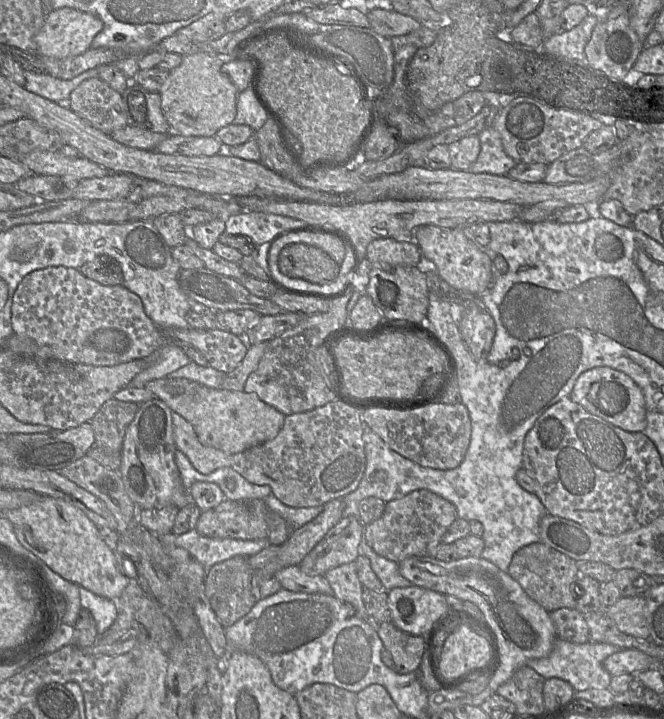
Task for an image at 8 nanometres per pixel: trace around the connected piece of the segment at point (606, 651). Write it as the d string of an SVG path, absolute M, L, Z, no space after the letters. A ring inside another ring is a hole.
M556 638L552 651L549 655L530 660L526 663L539 675L545 679L560 678L569 682L576 691L587 689L607 689L610 686L612 676L604 668L604 660L613 653L620 651L621 648L615 645L588 641L578 644Z

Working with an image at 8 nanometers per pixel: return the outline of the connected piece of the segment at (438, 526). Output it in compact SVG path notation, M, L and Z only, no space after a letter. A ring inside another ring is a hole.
M419 489L387 502L383 515L364 526L364 538L378 555L396 563L412 556L435 557L444 533L457 518L451 502L429 490Z

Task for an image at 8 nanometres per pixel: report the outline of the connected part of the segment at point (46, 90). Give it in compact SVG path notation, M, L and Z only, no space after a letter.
M93 68L71 80L62 80L47 74L38 74L27 70L23 70L23 76L25 78L23 87L27 91L55 102L60 106L68 107L71 92L83 81L98 77L98 71L97 68Z

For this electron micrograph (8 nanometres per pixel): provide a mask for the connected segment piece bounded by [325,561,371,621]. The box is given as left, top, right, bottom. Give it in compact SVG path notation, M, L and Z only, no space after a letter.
M355 561L328 570L325 577L337 599L351 606L359 618L371 621L363 602L364 587L359 581Z

